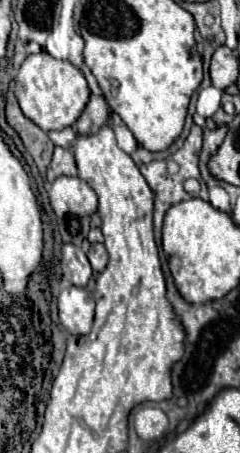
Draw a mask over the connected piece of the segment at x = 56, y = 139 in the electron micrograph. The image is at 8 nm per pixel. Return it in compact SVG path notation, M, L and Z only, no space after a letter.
M65 128L65 130L59 130L59 132L49 132L49 138L55 146L61 146L61 148L69 148L69 144L75 140L75 130L73 128Z

